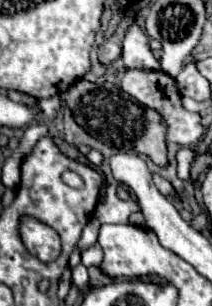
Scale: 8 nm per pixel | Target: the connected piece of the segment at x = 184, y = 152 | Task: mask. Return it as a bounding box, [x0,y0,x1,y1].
[177,147,195,181]

